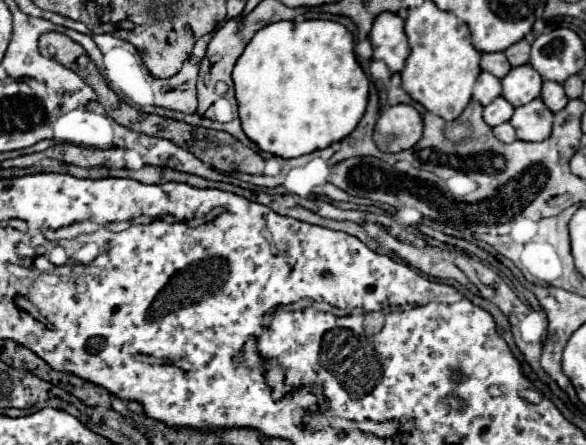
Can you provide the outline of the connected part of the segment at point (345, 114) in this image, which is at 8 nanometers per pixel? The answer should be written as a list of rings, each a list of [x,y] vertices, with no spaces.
[[[278,21],[260,29],[232,71],[240,121],[246,137],[262,151],[290,159],[326,149],[350,135],[364,115],[368,101],[368,77],[354,55],[352,33],[336,21]]]

